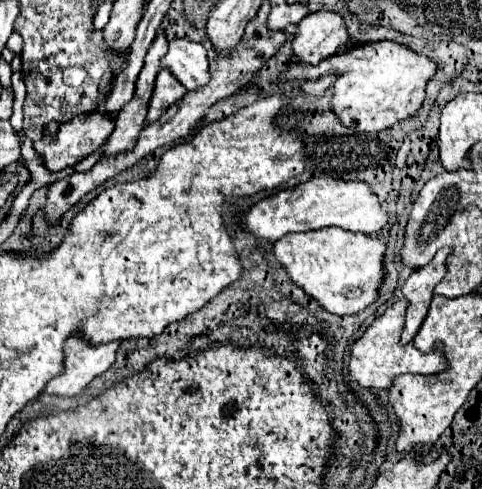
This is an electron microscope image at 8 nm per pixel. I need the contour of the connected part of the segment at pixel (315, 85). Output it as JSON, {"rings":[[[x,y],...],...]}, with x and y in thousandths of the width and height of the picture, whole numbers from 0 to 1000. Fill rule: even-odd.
{"rings":[[[674,155],[674,160],[662,160],[662,164],[654,164],[654,168],[633,168],[624,180],[629,180],[641,196],[662,196],[662,192],[670,192],[670,184],[683,180],[683,176],[687,176],[687,155]]]}

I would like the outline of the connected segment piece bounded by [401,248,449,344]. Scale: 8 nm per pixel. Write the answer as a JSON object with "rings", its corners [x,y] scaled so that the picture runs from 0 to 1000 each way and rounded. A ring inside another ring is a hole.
{"rings":[[[915,507],[886,544],[857,552],[853,564],[832,585],[836,609],[849,618],[844,650],[840,650],[840,667],[836,667],[836,683],[832,683],[836,703],[849,703],[857,695],[861,679],[869,675],[869,667],[886,642],[886,630],[898,609],[898,589],[923,564],[927,519],[932,519],[932,507]]]}

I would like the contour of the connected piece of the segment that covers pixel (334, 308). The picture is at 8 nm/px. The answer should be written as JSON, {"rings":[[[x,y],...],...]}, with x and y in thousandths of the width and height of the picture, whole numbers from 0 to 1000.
{"rings":[[[695,462],[595,479],[566,499],[566,524],[591,548],[595,564],[662,626],[691,642],[741,642],[778,618],[795,564],[795,519],[795,491]]]}

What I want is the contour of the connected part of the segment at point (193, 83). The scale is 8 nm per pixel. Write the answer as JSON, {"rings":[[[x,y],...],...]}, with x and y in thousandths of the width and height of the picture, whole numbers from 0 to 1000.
{"rings":[[[384,78],[351,82],[351,102],[338,115],[334,135],[346,139],[388,184],[429,172],[434,160],[429,98]]]}

